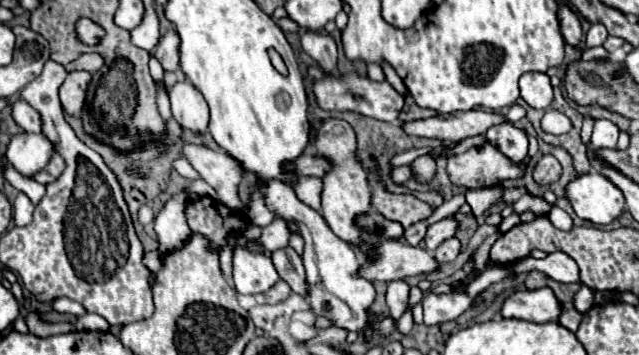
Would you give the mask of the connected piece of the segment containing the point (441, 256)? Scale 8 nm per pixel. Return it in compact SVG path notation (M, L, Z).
M451 237L447 241L443 241L437 249L435 249L435 259L439 263L451 263L455 261L455 257L459 255L459 249L461 249L461 243L457 237Z

